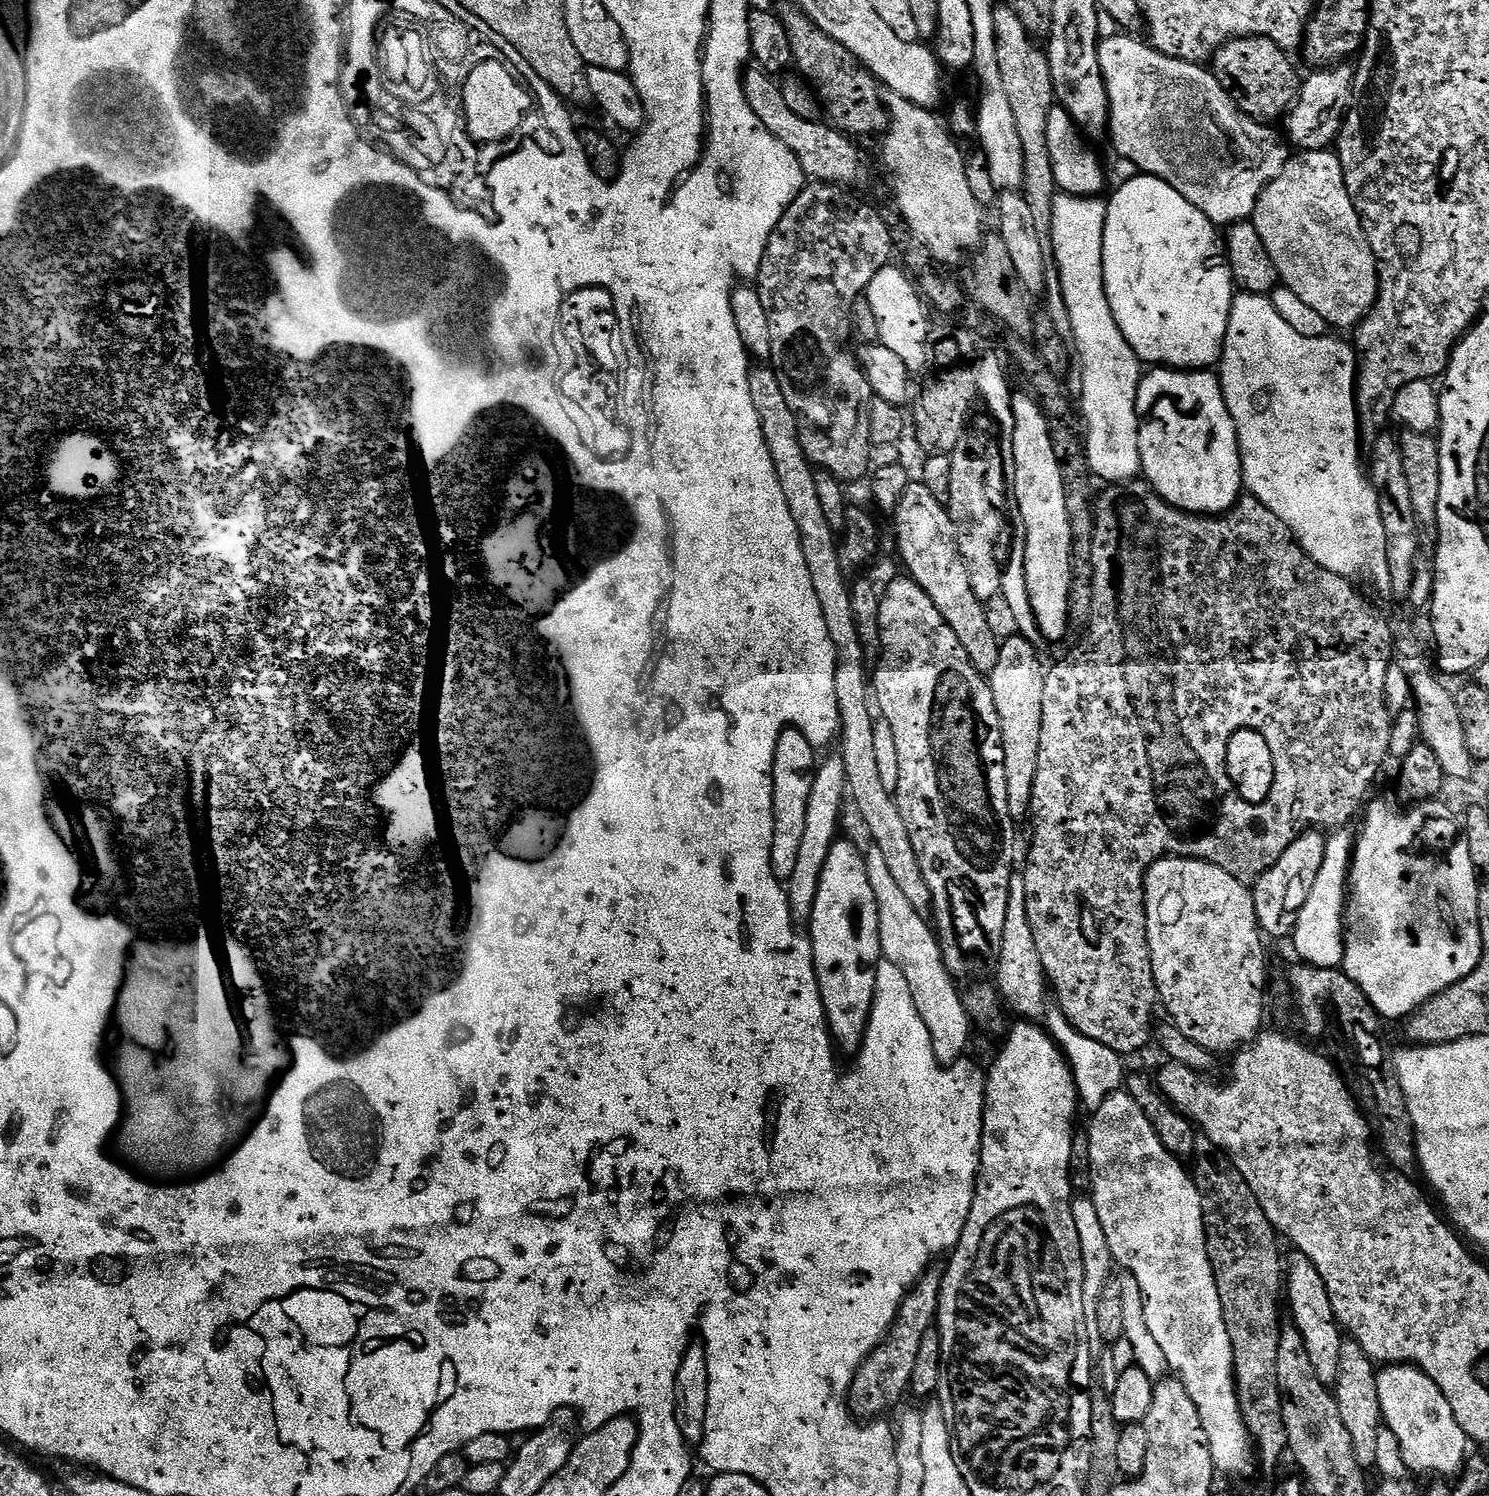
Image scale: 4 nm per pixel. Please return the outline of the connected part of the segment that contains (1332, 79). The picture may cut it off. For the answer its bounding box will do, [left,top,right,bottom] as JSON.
[1287,63,1354,152]

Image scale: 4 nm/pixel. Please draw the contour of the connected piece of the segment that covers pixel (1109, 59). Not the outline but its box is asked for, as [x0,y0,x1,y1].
[1098,35,1290,226]

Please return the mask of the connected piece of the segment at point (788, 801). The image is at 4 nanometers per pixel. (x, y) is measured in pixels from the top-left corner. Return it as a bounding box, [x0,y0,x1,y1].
[772,726,817,882]

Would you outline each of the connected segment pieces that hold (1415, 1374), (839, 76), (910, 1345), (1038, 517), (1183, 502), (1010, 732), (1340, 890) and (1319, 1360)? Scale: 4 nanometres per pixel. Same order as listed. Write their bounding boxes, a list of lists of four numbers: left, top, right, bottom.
[[1376,1364,1470,1478],[782,6,889,138],[850,1266,941,1418],[1012,392,1071,641],[1136,366,1244,516],[990,634,1046,822],[1290,830,1356,968],[1286,1251,1345,1386]]

